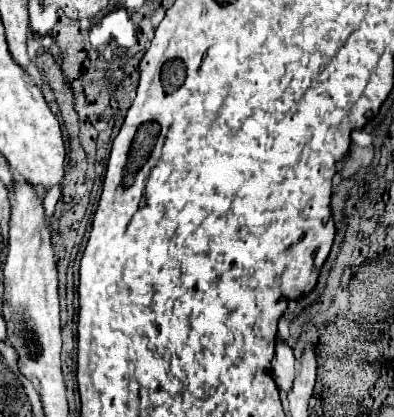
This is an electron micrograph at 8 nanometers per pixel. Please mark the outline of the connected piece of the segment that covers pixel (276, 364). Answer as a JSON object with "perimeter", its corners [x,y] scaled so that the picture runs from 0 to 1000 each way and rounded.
{"perimeter":[[[706,815],[701,820],[701,854],[690,863],[690,887],[695,887],[695,911],[711,935],[736,940],[741,916],[746,916],[746,892],[751,892],[746,868],[751,863],[746,863],[741,835],[726,820]]]}

